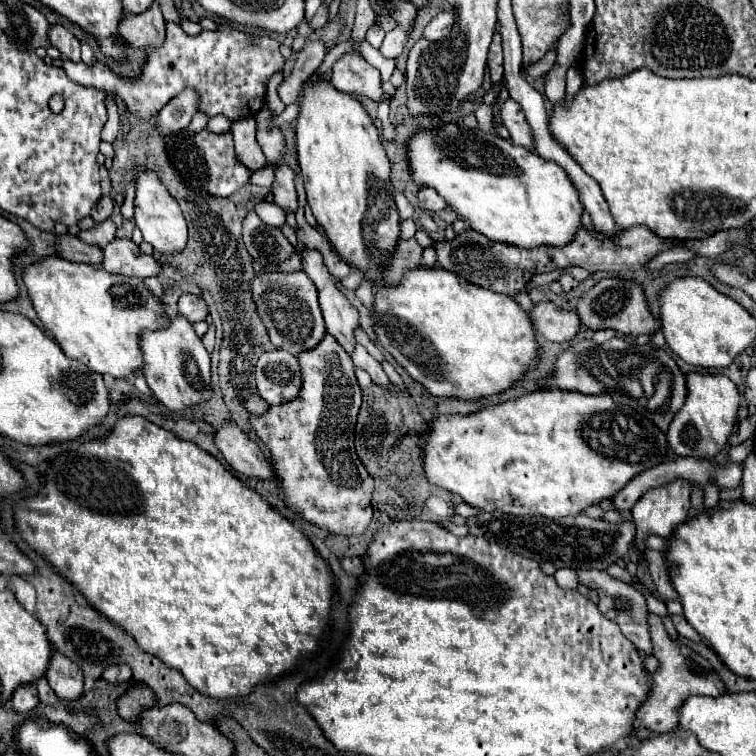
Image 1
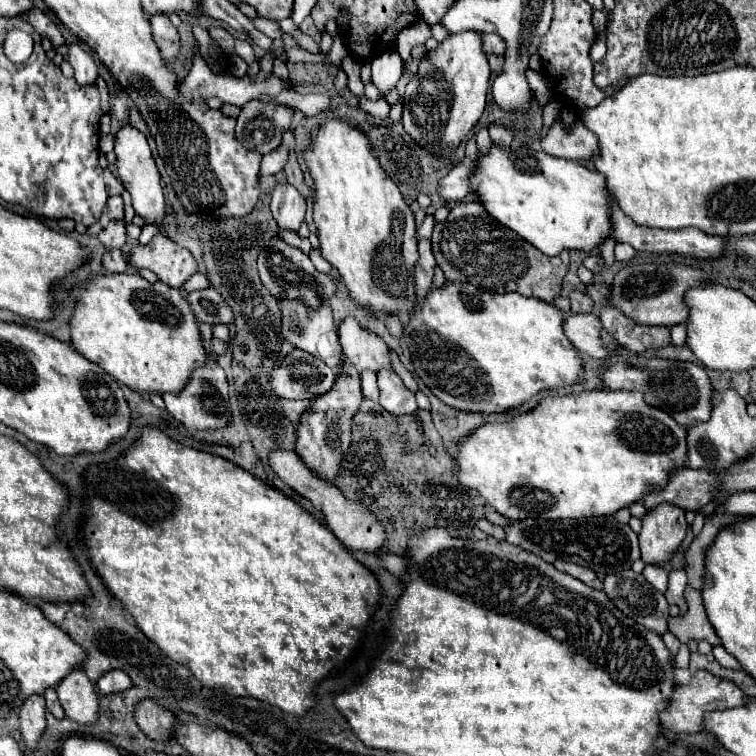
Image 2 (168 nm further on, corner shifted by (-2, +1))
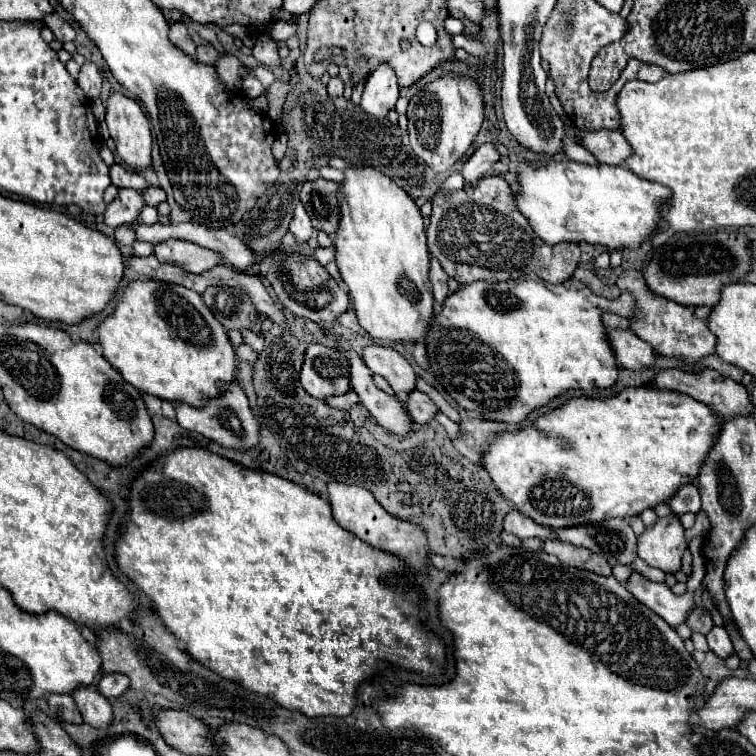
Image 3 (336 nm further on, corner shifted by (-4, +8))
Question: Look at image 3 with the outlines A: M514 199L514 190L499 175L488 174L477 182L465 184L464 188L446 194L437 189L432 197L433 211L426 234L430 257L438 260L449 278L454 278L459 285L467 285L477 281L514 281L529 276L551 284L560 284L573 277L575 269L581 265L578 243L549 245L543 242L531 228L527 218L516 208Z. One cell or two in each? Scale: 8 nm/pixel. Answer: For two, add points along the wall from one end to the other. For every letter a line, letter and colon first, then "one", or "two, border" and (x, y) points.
A: one

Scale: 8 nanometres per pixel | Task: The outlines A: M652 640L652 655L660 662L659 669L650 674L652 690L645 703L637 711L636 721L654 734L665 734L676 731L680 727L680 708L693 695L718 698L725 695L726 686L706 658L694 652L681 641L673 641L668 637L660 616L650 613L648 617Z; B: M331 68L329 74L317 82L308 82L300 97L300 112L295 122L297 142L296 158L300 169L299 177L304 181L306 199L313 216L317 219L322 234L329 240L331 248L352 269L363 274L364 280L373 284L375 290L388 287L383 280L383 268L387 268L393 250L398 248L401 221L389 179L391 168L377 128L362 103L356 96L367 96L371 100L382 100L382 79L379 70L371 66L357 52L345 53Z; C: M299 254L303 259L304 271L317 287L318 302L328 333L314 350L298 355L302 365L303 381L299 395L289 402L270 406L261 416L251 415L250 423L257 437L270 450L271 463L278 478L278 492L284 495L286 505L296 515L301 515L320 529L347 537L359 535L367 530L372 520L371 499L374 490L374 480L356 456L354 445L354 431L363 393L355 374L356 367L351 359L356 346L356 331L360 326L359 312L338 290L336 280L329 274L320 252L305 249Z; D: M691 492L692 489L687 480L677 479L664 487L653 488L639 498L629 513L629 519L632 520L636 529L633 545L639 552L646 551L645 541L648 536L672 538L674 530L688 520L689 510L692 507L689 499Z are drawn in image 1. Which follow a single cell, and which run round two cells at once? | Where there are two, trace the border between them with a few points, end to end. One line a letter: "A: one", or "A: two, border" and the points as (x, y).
A: one
B: two, border (324, 78), (337, 90), (355, 96)
C: two, border (327, 333), (339, 344), (350, 355)
D: one

